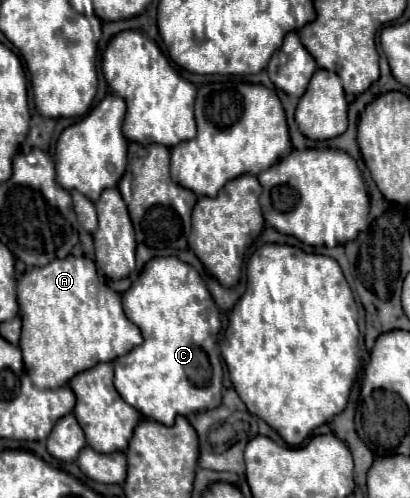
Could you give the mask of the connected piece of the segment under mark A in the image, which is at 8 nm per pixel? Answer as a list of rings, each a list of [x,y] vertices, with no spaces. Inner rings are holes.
[[[69,255],[65,259],[55,259],[45,267],[29,269],[21,275],[17,283],[17,299],[23,328],[19,349],[23,351],[23,363],[27,373],[33,385],[39,389],[63,387],[79,371],[91,369],[101,361],[113,361],[143,341],[139,327],[135,327],[135,323],[131,323],[123,313],[121,295],[101,283],[95,263],[89,257]]]

